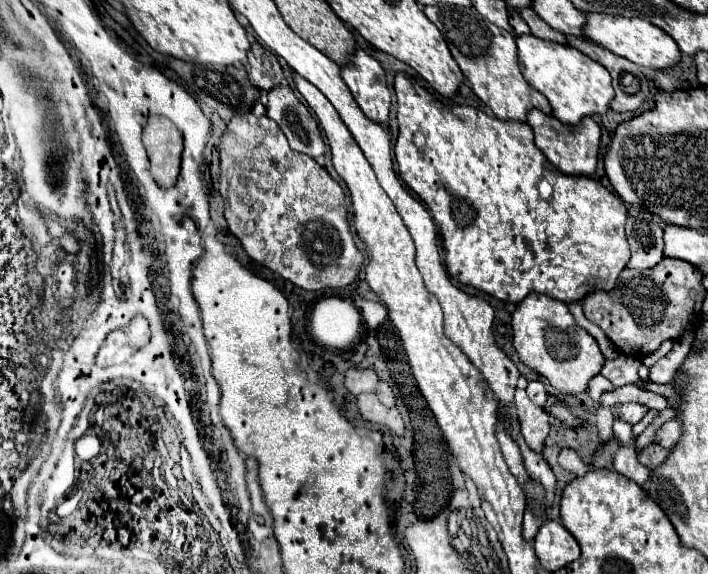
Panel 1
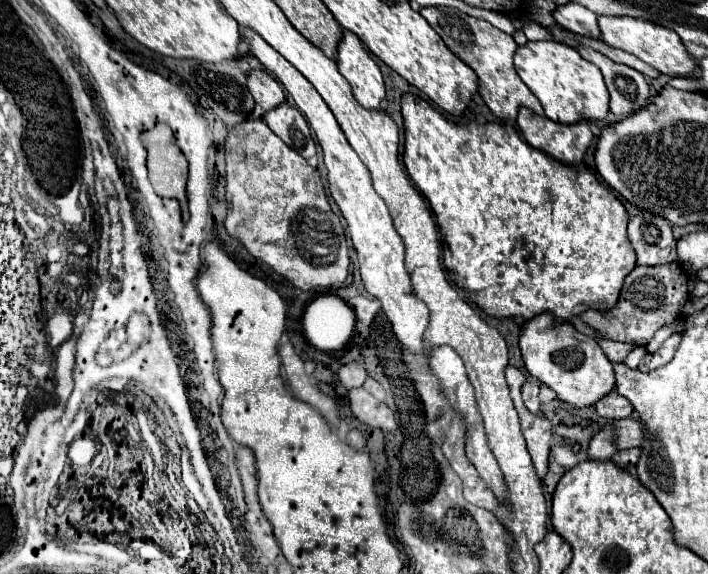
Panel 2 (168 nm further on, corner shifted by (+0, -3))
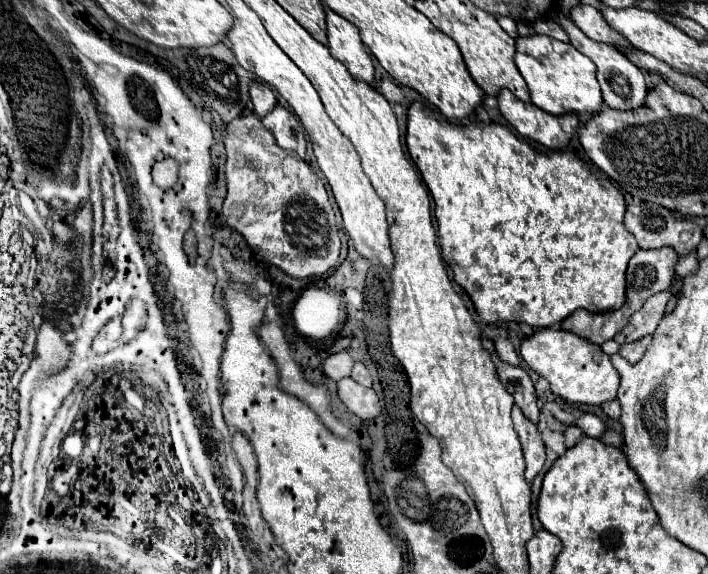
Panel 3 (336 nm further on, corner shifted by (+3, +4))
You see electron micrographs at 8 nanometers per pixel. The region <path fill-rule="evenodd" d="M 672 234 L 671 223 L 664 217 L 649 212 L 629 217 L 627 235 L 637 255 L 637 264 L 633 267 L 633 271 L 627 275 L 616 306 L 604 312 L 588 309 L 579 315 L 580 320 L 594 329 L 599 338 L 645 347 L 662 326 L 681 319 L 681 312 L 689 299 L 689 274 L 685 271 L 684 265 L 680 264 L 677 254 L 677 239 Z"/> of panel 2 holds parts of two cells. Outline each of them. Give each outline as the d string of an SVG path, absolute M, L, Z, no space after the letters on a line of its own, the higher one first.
M649 212L629 217L628 239L642 266L680 262L671 223Z
M680 262L654 266L636 264L624 281L616 306L604 312L588 309L579 315L580 320L603 340L645 347L662 326L681 319L681 312L689 299L688 283L689 274Z

